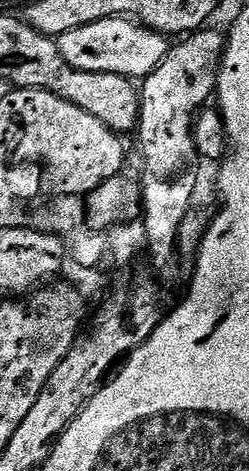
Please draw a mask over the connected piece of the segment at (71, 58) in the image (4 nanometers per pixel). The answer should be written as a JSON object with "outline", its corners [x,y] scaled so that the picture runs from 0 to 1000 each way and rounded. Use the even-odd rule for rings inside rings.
{"outline":[[[518,38],[386,42],[229,74],[225,87],[249,125],[289,144],[337,153],[450,153],[526,170],[594,163],[659,127],[675,104],[671,74],[598,64]]]}

